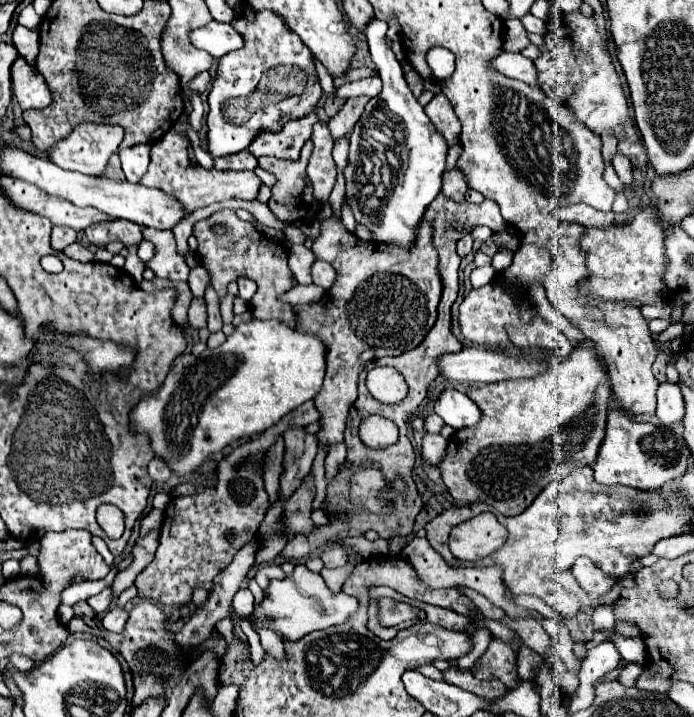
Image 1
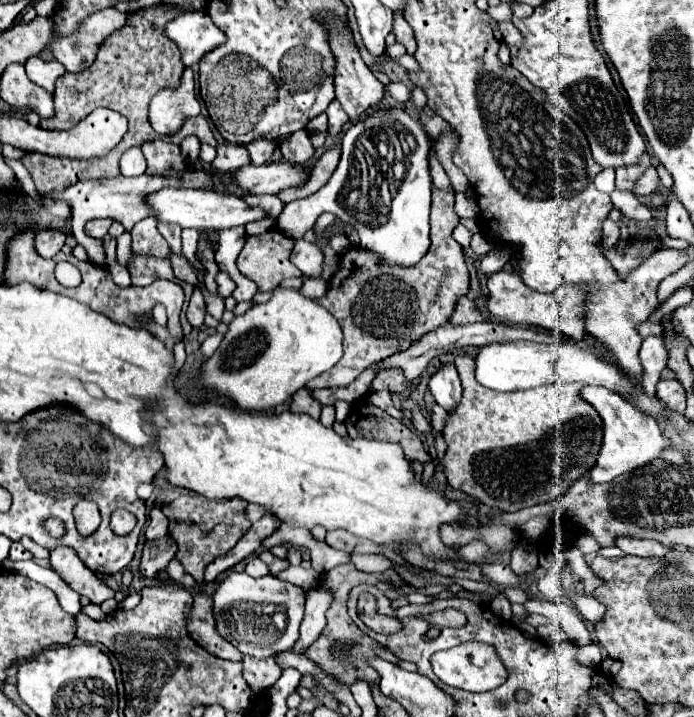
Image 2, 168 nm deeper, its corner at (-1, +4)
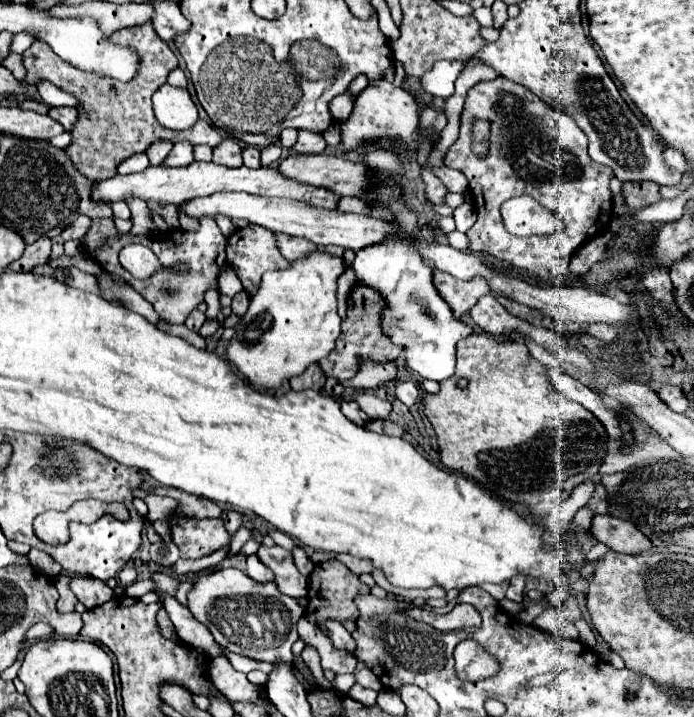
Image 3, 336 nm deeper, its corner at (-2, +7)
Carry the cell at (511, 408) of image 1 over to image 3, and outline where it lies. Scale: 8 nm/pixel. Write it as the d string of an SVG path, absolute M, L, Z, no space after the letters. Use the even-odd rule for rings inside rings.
M487 333L469 335L457 343L453 377L441 381L439 385L439 393L427 393L423 397L423 413L431 421L437 435L439 459L449 471L459 471L475 479L495 497L523 503L529 507L531 515L549 513L571 495L573 487L599 473L601 461L607 455L605 427L585 407L557 393L545 375L545 367L529 355L525 343L497 343ZM459 377L469 379L467 389L455 387Z

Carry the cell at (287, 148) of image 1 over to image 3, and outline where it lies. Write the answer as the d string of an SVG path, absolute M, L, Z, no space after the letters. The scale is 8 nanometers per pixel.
M245 147L243 149L243 165L245 167L259 167L259 149L257 147Z

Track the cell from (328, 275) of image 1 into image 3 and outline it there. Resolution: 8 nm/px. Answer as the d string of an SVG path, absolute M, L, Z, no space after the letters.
M275 233L277 239L279 239L279 251L281 255L291 261L291 259L297 259L297 257L303 257L311 251L317 249L315 243L309 243L309 239L301 239L301 237L291 237L291 235L281 235L281 233Z

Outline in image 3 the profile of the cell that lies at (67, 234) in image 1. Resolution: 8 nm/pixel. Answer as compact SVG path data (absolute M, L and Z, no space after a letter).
M43 237L43 239L39 239L37 243L27 245L23 257L17 259L15 263L11 263L9 267L11 267L13 271L31 271L33 267L43 265L43 263L47 261L49 253L51 253L51 241L49 241L47 237Z

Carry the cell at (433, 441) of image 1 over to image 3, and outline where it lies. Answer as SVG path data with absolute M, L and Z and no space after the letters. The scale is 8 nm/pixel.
M397 381L395 397L399 401L403 401L407 407L411 407L419 397L419 387L415 383L411 383L411 381Z

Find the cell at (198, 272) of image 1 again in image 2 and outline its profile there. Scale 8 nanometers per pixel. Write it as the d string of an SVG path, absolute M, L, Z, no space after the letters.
M194 286L194 294L190 298L190 306L188 306L188 320L192 322L194 328L204 324L204 314L206 314L206 304L204 304L204 296L200 292L200 286Z

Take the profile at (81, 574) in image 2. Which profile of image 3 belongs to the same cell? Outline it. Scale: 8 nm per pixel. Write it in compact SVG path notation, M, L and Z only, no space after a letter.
M73 577L71 581L71 591L75 593L75 597L87 607L99 607L103 603L107 603L109 599L115 597L113 589L109 589L105 585L105 581L99 579L89 579L89 581L81 581L79 577Z

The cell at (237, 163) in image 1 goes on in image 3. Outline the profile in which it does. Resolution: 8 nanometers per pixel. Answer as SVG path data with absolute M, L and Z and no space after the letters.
M223 139L215 149L213 149L213 163L225 165L225 167L241 167L241 147L233 139Z

